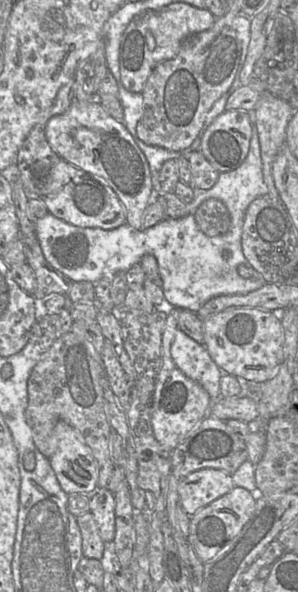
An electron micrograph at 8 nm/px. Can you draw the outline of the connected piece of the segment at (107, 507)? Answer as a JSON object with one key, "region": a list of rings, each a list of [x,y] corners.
{"region":[[[98,488],[91,494],[90,511],[97,523],[102,539],[112,542],[116,532],[115,493],[105,488]]]}

